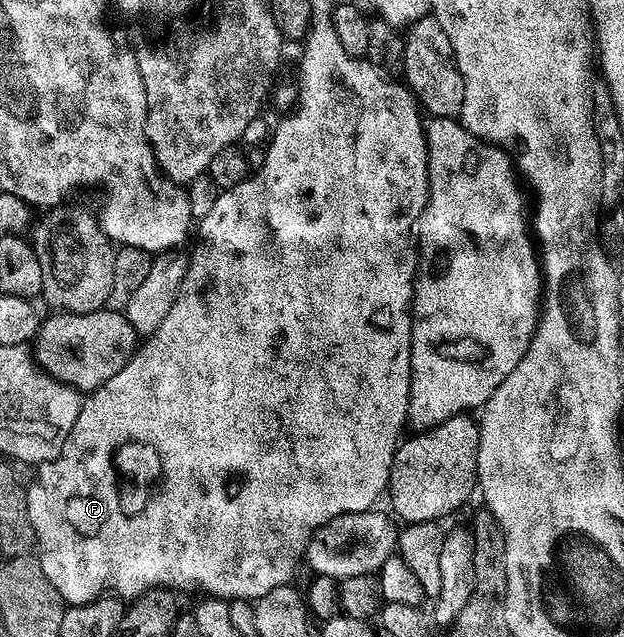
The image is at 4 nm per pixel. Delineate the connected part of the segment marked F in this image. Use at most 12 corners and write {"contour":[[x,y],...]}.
{"contour":[[301,46],[26,484],[64,604],[256,601],[408,422],[425,115]]}

